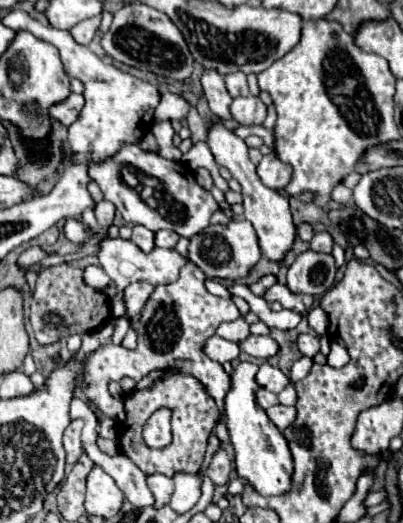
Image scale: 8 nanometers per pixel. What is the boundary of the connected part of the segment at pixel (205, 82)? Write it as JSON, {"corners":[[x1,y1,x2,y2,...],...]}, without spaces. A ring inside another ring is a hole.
{"corners":[[206,71,202,75,202,89,204,89,204,97,208,99,210,111,220,119,220,121,228,121,232,119,230,115,230,103,232,97,224,87,224,77,218,75,216,71]]}

